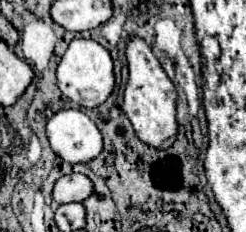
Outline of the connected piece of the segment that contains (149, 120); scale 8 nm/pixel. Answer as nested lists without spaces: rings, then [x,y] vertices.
[[[130,34],[126,42],[126,60],[128,60],[128,82],[124,90],[122,112],[132,122],[136,136],[148,146],[166,150],[176,140],[176,88],[162,70],[158,58],[152,54],[152,48],[136,34]]]

